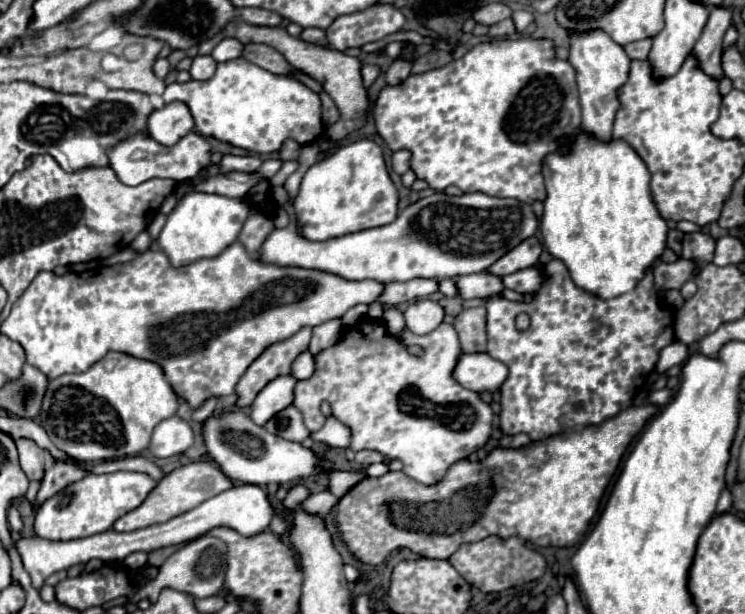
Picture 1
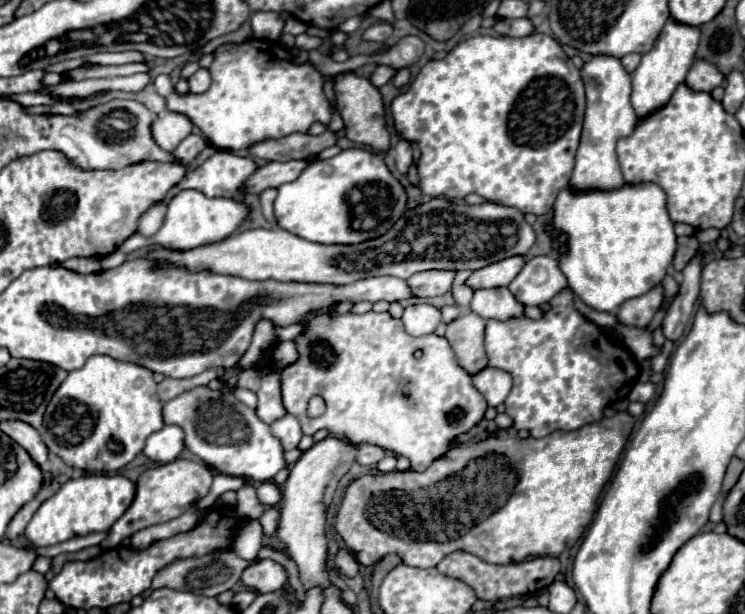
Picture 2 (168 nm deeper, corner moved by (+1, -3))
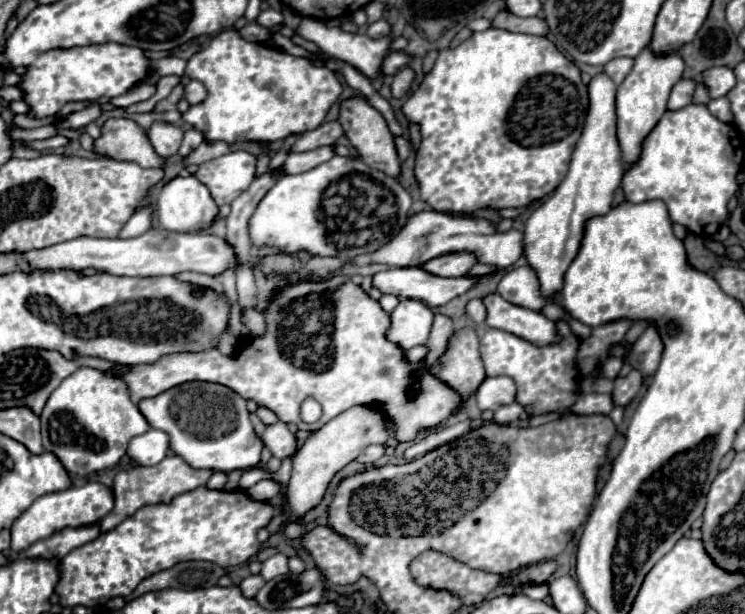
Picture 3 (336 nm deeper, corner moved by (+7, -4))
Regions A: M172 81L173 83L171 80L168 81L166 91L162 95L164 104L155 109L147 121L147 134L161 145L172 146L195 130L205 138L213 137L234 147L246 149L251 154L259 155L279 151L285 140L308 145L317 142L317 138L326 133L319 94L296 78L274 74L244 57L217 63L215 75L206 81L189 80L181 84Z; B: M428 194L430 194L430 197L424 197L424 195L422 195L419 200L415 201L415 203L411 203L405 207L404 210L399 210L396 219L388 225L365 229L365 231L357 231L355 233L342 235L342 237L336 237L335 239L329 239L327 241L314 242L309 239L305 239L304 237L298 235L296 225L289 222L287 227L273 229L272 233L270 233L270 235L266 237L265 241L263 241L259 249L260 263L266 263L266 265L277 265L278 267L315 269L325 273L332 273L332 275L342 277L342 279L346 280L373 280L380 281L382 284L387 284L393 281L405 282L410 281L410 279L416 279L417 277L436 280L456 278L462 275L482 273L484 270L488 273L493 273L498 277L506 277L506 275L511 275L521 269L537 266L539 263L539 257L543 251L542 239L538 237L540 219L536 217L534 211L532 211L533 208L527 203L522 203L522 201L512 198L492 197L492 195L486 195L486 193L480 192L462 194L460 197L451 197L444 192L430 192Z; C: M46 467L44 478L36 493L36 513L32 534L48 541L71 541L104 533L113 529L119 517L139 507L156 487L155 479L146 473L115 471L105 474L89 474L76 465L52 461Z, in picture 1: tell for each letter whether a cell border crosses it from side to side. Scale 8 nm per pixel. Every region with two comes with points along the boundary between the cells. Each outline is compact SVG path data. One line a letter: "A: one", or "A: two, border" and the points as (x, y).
A: two, border (164, 103), (175, 100), (183, 102), (193, 118), (194, 129)
B: two, border (537, 235), (535, 234), (522, 240), (484, 269)
C: two, border (89, 474), (85, 474), (81, 478), (67, 484), (50, 496), (38, 509)

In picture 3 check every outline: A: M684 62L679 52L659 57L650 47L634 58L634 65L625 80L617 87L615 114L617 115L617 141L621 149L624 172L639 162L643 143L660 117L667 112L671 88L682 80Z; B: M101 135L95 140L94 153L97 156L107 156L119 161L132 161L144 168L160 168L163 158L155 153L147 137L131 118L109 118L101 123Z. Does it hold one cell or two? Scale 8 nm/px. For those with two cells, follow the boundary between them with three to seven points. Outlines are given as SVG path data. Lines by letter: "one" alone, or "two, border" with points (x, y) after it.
A: one
B: one

